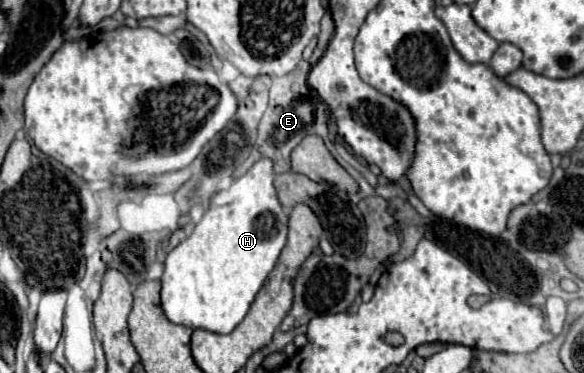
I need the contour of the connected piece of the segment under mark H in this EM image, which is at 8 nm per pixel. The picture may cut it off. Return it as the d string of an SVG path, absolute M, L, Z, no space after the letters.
M259 159L245 175L235 179L229 189L211 197L211 203L193 233L167 253L161 275L161 309L171 323L227 335L243 321L287 241L287 215L277 199L273 177L271 159Z

